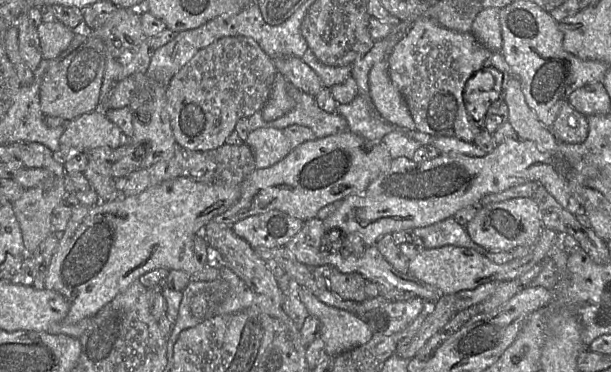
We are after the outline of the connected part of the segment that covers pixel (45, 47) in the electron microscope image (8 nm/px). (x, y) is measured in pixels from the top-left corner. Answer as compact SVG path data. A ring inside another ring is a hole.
M41 22L37 27L41 56L46 60L57 58L70 44L75 36L74 30L62 22Z

